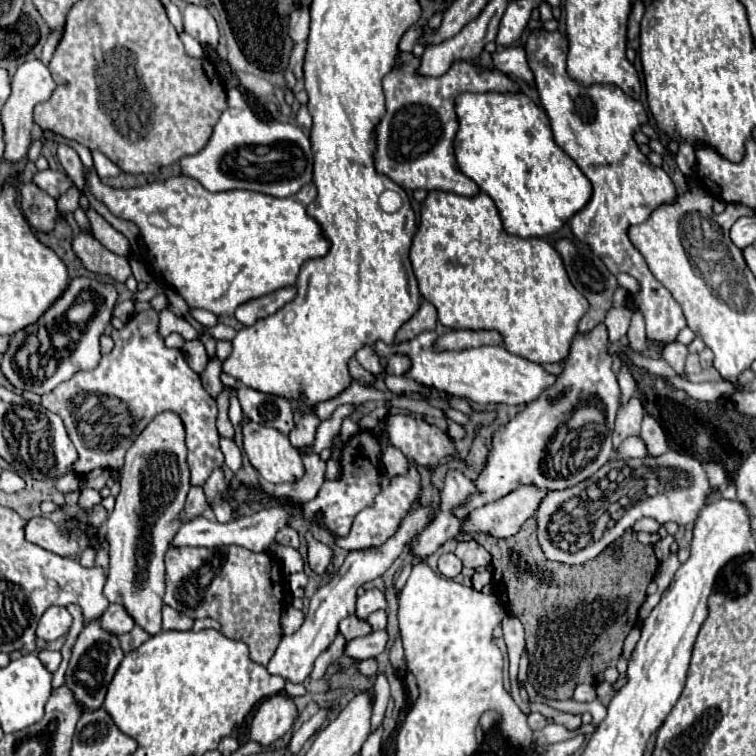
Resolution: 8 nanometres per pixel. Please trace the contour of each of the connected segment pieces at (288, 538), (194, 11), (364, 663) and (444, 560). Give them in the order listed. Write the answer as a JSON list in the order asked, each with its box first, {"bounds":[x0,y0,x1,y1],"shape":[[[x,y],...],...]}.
[{"bounds":[277,526,299,548],"shape":[[[285,526],[285,528],[281,528],[279,532],[277,532],[277,542],[281,544],[281,546],[289,546],[289,548],[299,548],[299,536],[297,536],[297,532],[293,530],[293,528],[289,528],[289,526]]]},{"bounds":[183,4,219,48],"shape":[[[187,4],[187,8],[183,10],[183,26],[185,26],[185,32],[197,38],[201,44],[209,44],[213,48],[217,46],[219,28],[215,18],[209,14],[205,6]]]},{"bounds":[353,658,377,678],"shape":[[[365,658],[365,660],[353,660],[359,674],[365,678],[373,678],[377,674],[377,658]]]},{"bounds":[439,554,463,578],"shape":[[[443,554],[439,558],[439,572],[445,578],[455,578],[457,574],[461,574],[461,568],[463,568],[463,564],[455,554]]]}]

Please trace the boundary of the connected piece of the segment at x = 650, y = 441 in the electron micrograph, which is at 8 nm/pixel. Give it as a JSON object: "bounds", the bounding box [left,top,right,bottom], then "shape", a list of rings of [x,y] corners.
{"bounds":[641,414,667,456],"shape":[[[645,414],[643,418],[643,426],[641,426],[641,438],[647,444],[647,450],[651,456],[659,456],[663,452],[667,452],[667,440],[665,440],[665,432],[659,426],[659,422]]]}

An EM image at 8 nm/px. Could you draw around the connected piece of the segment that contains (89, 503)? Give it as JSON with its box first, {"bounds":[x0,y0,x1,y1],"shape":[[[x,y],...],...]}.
{"bounds":[79,488,101,510],"shape":[[[83,488],[81,490],[81,498],[79,498],[79,506],[85,510],[91,510],[95,504],[101,502],[101,494],[93,488]]]}

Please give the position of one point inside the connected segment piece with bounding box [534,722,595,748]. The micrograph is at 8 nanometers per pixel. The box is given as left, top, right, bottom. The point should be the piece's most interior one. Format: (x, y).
(552, 733)

